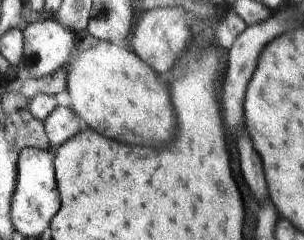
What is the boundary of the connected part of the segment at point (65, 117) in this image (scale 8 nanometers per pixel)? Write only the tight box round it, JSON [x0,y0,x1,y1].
[44,105,85,147]

